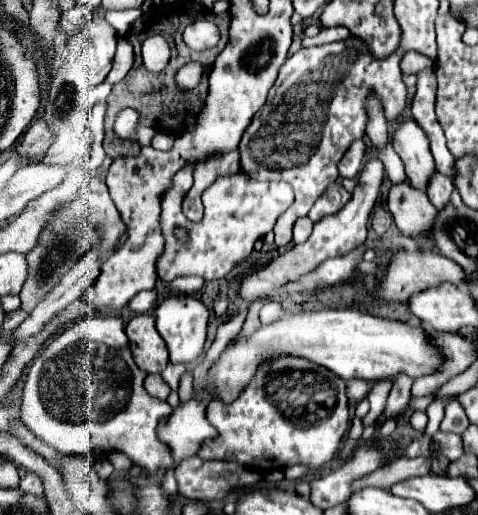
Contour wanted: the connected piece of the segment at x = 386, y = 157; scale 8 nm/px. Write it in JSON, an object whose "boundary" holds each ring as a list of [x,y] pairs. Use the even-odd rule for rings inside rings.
{"boundary":[[[391,143],[385,147],[385,151],[379,153],[379,159],[383,161],[385,171],[387,171],[387,177],[389,177],[391,183],[407,183],[407,175],[405,175],[405,169],[403,169],[403,161],[393,151]]]}

